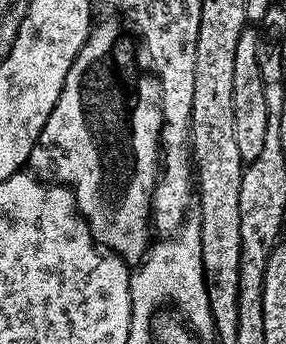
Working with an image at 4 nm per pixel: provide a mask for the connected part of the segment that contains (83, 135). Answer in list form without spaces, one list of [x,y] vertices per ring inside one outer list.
[[[102,24],[99,26],[91,27],[90,34],[87,36],[84,46],[76,54],[76,58],[72,62],[72,66],[68,70],[66,75],[66,80],[62,84],[62,89],[60,90],[60,98],[56,102],[56,106],[52,110],[52,114],[48,114],[48,122],[44,122],[44,130],[40,130],[40,138],[36,143],[34,143],[34,149],[30,151],[30,158],[28,161],[29,167],[32,169],[33,175],[47,181],[57,181],[57,183],[67,187],[74,194],[74,201],[78,203],[78,210],[82,213],[82,217],[86,219],[86,225],[90,227],[90,232],[94,236],[94,243],[101,246],[103,249],[109,250],[115,256],[121,256],[123,260],[127,262],[138,262],[145,257],[148,249],[151,247],[152,239],[152,228],[151,228],[151,218],[150,218],[150,199],[154,193],[154,184],[158,181],[158,174],[160,171],[160,141],[162,139],[162,92],[158,88],[157,79],[153,75],[145,74],[146,76],[141,76],[140,73],[134,69],[134,56],[130,53],[130,48],[126,44],[118,44],[118,28],[114,24]]]

